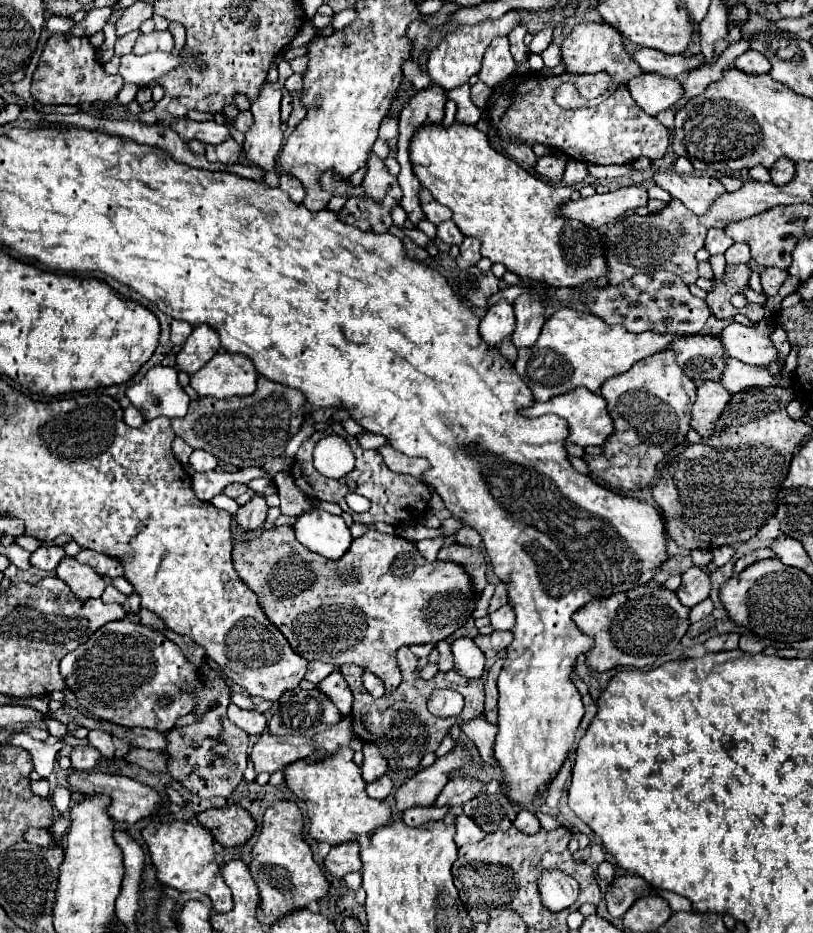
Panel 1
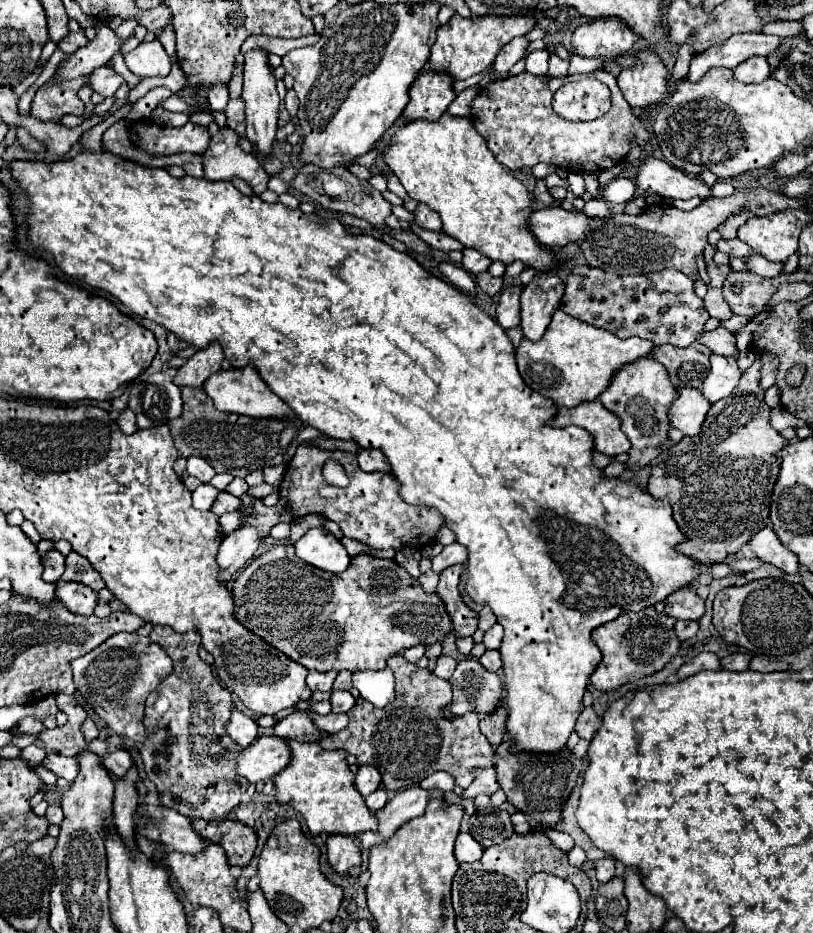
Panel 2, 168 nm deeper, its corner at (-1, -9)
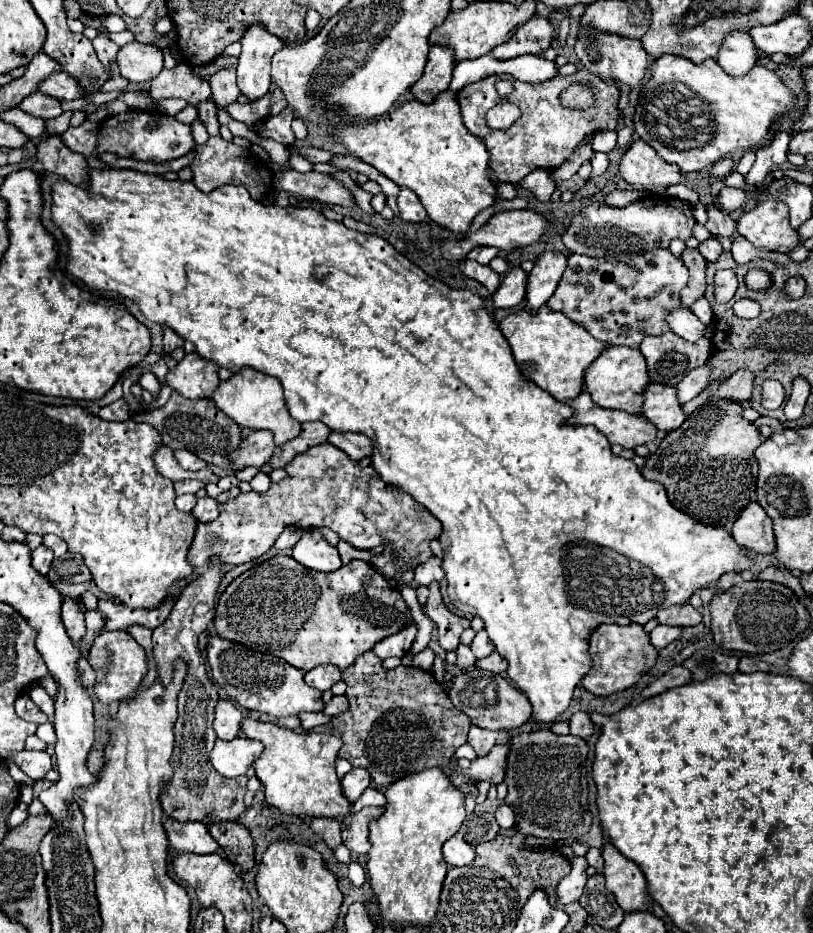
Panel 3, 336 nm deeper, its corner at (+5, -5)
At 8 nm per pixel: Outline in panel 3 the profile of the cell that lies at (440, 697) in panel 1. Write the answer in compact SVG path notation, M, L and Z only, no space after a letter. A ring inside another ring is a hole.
M468 668L468 670L462 670L458 676L454 676L448 696L458 710L462 710L470 716L472 724L476 724L480 728L488 728L488 730L518 728L524 722L528 722L528 718L532 714L530 700L520 690L516 690L512 684L508 684L508 680L504 680L500 674L482 672L480 668Z

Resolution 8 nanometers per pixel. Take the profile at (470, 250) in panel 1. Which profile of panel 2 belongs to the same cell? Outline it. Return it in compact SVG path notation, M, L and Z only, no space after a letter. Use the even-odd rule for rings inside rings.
M464 248L462 254L464 254L464 258L462 258L462 268L468 270L472 276L476 276L476 274L480 274L480 272L486 272L488 266L492 264L490 258L486 258L484 254L480 254L480 252L474 250L474 248Z

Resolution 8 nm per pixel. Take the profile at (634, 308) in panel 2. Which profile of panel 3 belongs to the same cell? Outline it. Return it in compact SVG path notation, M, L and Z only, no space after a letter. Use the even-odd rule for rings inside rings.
M650 250L644 256L630 258L626 262L608 260L608 258L590 258L580 254L568 256L568 266L560 278L560 284L554 292L554 296L548 300L548 306L552 310L564 312L570 320L584 324L584 328L598 340L606 344L622 344L622 346L640 346L640 342L646 336L662 336L670 332L670 326L666 324L666 312L674 312L674 308L682 306L680 290L688 284L688 268L672 256L670 250Z

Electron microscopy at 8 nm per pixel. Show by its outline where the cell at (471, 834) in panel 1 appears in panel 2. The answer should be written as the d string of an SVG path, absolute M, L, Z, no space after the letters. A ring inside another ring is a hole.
M460 832L456 838L454 856L458 862L476 862L482 858L482 846L468 832Z

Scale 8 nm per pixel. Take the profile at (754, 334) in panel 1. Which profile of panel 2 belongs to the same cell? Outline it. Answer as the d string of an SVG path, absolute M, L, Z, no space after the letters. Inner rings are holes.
M718 326L716 330L712 332L698 332L696 340L700 344L704 344L706 348L710 348L714 354L724 354L724 356L738 356L738 350L736 350L736 338L732 332L728 332L726 328Z

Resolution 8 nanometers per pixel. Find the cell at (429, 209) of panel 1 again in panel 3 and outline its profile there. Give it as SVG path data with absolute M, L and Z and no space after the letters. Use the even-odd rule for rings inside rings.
M408 188L400 190L400 194L398 194L398 208L400 208L402 220L422 222L426 218L426 208L422 208L422 202L418 200L418 196L412 190L408 190Z

